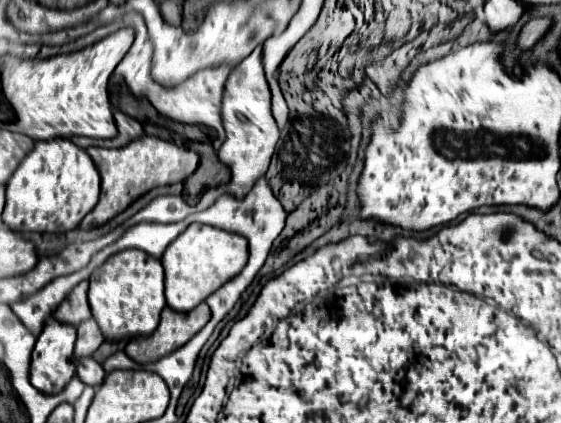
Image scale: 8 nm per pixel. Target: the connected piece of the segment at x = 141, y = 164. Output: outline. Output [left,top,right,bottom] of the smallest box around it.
[80,135,198,229]

